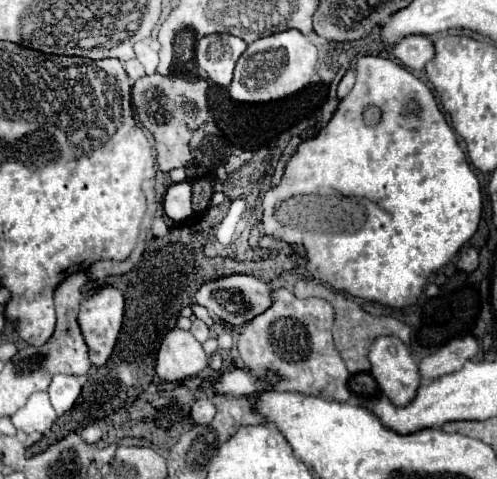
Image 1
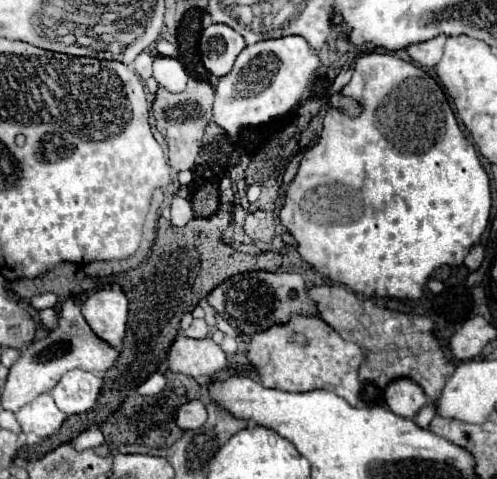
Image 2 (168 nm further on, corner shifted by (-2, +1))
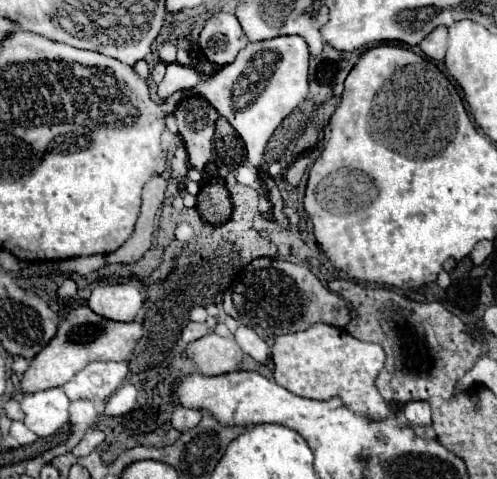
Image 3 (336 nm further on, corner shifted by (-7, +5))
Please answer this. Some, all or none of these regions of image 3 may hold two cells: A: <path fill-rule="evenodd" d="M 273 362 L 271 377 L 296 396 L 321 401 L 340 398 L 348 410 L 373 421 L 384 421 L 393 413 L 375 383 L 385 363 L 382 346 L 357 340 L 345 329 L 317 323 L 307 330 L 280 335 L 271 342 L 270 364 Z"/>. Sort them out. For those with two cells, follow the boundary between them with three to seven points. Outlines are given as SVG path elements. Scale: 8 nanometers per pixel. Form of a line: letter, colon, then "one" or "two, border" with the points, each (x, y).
A: one

